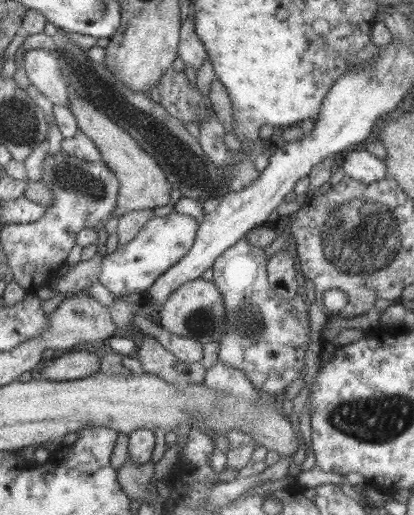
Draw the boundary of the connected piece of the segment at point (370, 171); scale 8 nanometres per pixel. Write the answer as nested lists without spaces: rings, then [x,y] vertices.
[[[361,150],[361,152],[351,152],[343,160],[341,164],[343,172],[359,182],[369,184],[387,176],[385,161],[381,160],[378,154]]]

